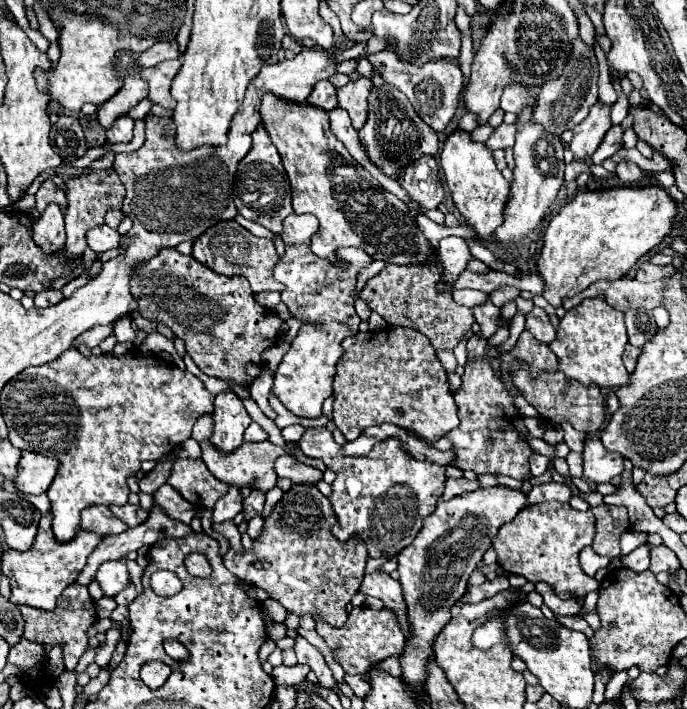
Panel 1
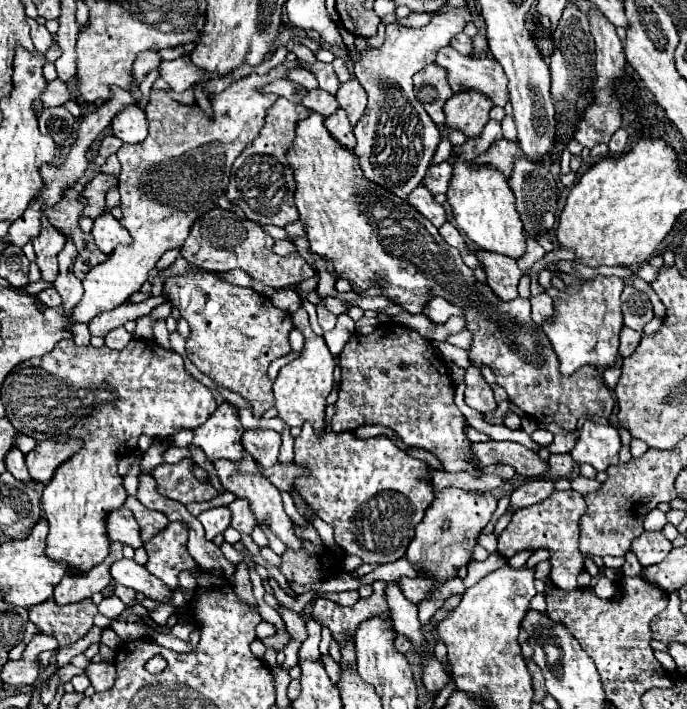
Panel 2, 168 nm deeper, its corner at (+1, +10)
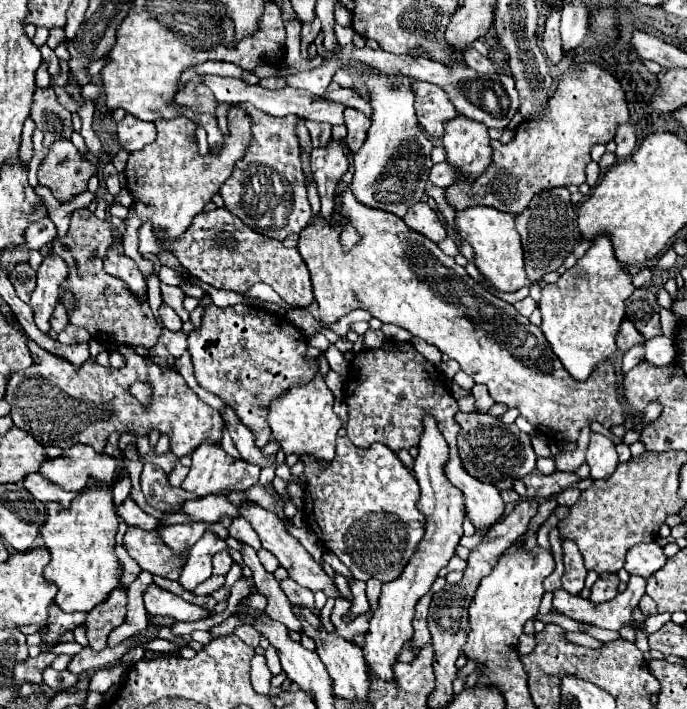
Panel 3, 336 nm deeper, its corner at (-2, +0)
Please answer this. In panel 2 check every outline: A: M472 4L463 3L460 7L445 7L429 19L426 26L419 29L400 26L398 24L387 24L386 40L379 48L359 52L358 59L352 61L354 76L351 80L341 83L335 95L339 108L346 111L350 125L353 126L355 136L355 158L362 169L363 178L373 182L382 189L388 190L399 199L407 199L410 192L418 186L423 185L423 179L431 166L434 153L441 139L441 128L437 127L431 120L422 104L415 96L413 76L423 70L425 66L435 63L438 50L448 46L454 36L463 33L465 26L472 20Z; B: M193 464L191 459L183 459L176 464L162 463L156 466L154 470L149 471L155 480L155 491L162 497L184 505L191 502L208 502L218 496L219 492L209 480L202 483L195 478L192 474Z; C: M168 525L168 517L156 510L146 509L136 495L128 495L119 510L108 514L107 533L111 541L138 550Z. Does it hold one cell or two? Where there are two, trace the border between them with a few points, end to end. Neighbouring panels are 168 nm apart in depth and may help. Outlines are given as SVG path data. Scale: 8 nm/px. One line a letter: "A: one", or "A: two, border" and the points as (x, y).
A: two, border (354, 79), (365, 92), (366, 107), (361, 118), (353, 126)
B: one
C: two, border (123, 505), (133, 514), (139, 527), (141, 540), (144, 543)

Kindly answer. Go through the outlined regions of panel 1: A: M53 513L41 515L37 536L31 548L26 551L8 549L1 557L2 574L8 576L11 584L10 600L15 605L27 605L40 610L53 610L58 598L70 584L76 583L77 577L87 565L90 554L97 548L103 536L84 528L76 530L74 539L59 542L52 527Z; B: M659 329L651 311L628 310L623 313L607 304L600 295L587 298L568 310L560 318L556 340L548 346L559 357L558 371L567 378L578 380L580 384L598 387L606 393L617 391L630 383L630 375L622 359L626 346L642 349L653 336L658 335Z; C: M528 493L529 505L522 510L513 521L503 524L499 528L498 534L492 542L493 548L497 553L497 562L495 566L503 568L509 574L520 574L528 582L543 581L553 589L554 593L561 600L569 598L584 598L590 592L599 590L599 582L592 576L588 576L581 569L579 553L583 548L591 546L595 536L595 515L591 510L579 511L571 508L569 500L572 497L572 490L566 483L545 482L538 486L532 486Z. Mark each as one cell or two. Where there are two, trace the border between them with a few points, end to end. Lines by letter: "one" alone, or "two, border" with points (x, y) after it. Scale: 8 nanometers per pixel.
A: one
B: two, border (624, 313), (623, 320), (628, 344)
C: two, border (568, 503), (547, 500), (529, 505)

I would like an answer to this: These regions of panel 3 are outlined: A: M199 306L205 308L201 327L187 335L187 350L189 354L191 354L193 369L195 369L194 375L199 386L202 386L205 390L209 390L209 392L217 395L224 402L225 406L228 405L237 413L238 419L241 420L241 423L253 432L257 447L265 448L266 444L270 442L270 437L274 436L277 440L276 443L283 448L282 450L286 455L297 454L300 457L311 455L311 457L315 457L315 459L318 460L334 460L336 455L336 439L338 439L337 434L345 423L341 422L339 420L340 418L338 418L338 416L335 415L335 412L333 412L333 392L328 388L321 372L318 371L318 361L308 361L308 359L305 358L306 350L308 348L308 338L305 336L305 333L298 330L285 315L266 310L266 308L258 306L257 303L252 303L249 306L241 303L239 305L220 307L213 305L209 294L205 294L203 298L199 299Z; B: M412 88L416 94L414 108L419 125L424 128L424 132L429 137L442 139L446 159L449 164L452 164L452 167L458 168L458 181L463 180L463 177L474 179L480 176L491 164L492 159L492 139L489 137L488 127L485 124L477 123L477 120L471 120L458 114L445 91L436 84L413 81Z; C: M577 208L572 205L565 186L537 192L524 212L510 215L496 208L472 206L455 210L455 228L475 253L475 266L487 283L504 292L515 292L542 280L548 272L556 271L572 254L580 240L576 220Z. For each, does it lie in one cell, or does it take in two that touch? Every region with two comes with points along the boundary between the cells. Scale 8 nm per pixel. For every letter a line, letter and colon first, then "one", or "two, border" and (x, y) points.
A: two, border (317, 370), (310, 380), (289, 387), (271, 401), (266, 421), (272, 435)
B: two, border (458, 115), (455, 115), (443, 125), (442, 138)
C: two, border (516, 217), (515, 227), (523, 250), (525, 275), (532, 282)

